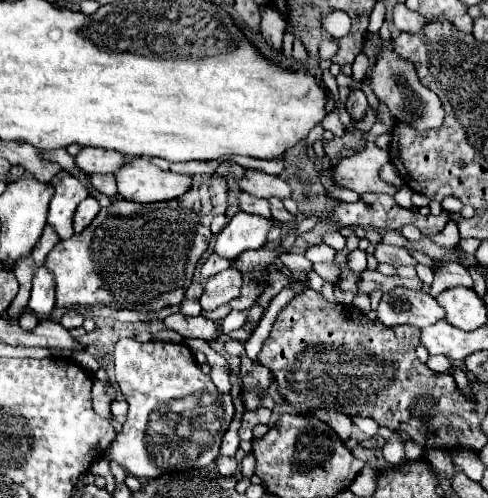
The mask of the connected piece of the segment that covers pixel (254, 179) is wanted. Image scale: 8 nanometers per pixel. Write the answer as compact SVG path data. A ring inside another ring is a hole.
M246 170L246 176L240 180L238 186L240 190L258 198L290 198L290 186L280 176L270 176L262 170Z

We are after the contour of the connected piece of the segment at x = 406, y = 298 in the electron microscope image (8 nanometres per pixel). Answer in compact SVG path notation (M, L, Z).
M396 288L390 294L384 294L378 308L378 320L386 326L410 324L418 328L432 326L442 320L446 312L438 302L426 292L414 292L408 288Z

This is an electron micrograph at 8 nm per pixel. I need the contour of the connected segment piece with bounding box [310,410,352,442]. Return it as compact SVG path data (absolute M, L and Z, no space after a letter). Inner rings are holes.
M314 410L314 412L310 412L312 416L316 416L316 418L320 418L322 422L326 422L336 434L338 434L338 438L342 440L342 442L348 442L350 440L350 434L352 434L352 420L348 418L348 416L344 416L344 414L338 414L338 412L334 412L334 410Z

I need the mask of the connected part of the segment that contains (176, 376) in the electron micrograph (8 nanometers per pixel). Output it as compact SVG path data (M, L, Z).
M122 338L114 346L114 374L120 392L128 402L128 414L122 430L116 434L110 450L106 450L108 460L116 460L126 468L128 474L140 480L152 480L168 472L168 468L206 468L218 458L220 442L234 418L234 402L230 394L220 394L212 378L204 374L192 356L190 348L172 342L136 342L132 338Z

